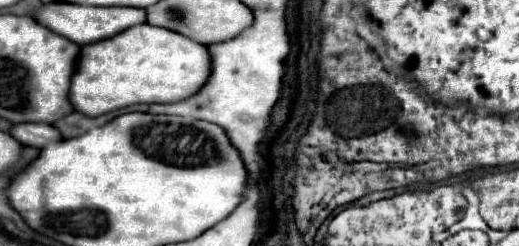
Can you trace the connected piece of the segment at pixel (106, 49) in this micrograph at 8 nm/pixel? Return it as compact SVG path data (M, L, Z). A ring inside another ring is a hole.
M150 24L132 26L132 30L124 30L124 34L116 34L116 38L104 38L104 42L94 42L80 46L80 58L76 64L76 72L72 76L72 106L84 116L100 116L112 112L116 108L124 108L130 104L152 104L152 102L178 102L194 94L210 76L210 54L208 50L182 34L172 30L156 28Z

